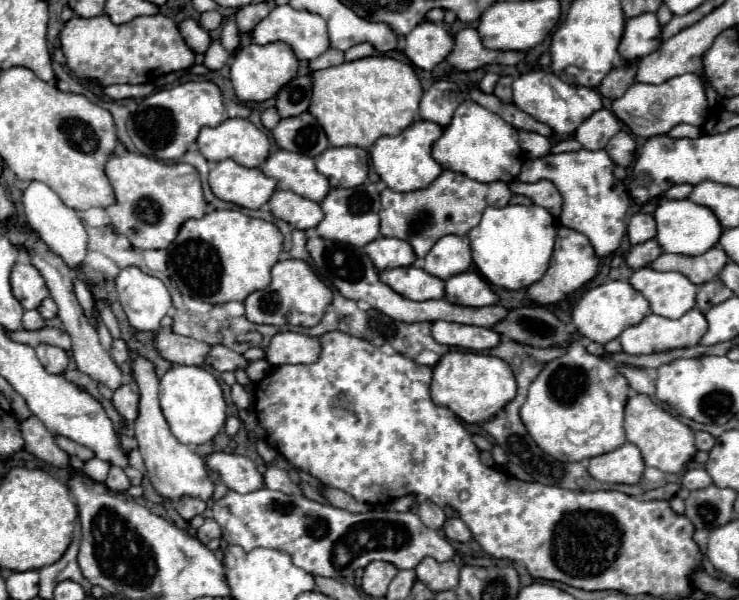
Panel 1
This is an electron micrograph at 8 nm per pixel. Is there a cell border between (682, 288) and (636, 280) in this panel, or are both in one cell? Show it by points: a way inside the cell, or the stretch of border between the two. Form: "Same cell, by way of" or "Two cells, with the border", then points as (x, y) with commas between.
Same cell, by way of (678, 283)

